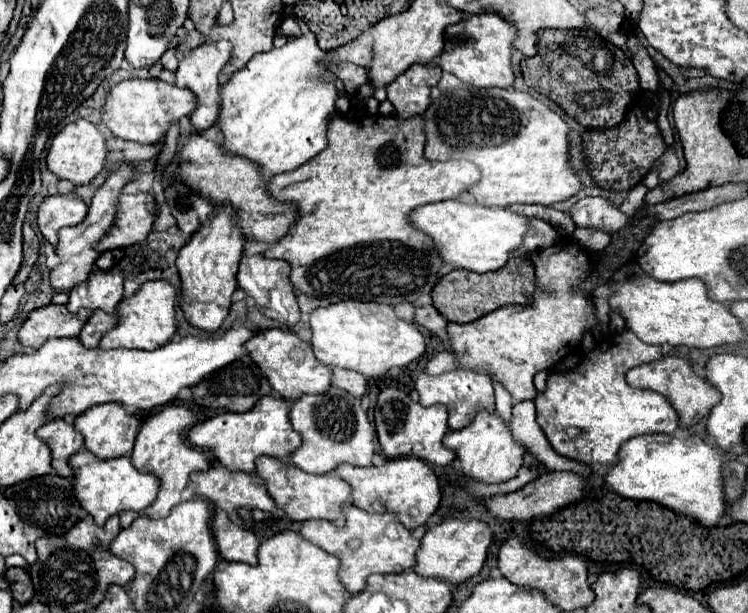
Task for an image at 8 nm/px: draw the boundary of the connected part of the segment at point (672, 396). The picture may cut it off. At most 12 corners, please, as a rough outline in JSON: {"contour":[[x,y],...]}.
{"contour":[[677,356],[631,368],[627,384],[663,394],[681,428],[721,398]]}

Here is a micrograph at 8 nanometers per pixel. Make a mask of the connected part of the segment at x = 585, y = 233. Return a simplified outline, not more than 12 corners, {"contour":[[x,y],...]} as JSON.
{"contour":[[577,228],[573,238],[579,246],[601,252],[611,234],[597,228]]}

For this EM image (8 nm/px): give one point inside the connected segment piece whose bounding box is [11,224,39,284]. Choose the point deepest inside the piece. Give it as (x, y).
(30, 243)

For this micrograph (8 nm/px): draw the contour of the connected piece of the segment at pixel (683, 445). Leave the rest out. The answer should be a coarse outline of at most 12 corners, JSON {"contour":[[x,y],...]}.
{"contour":[[635,436],[603,482],[709,528],[723,456],[699,436]]}

